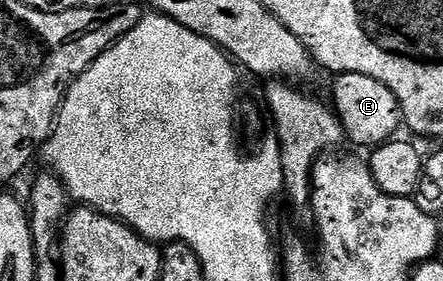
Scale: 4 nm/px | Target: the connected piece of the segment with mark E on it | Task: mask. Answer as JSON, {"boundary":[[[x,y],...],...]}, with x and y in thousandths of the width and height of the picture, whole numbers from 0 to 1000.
{"boundary":[[[786,253],[758,263],[754,281],[745,363],[752,370],[756,406],[774,438],[777,484],[790,505],[795,495],[810,523],[844,530],[903,477],[912,448],[905,374],[896,345],[887,345],[887,317],[878,317],[878,302],[860,302],[860,288],[842,288],[842,274],[824,274],[824,260]]]}

